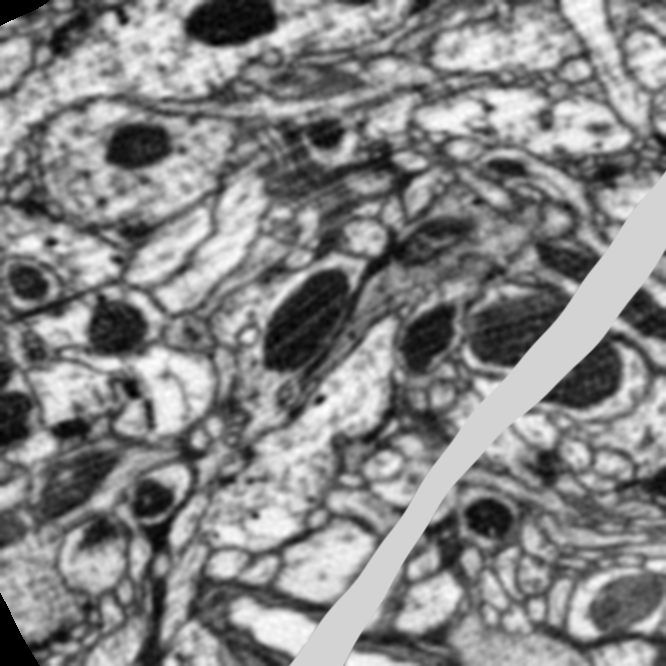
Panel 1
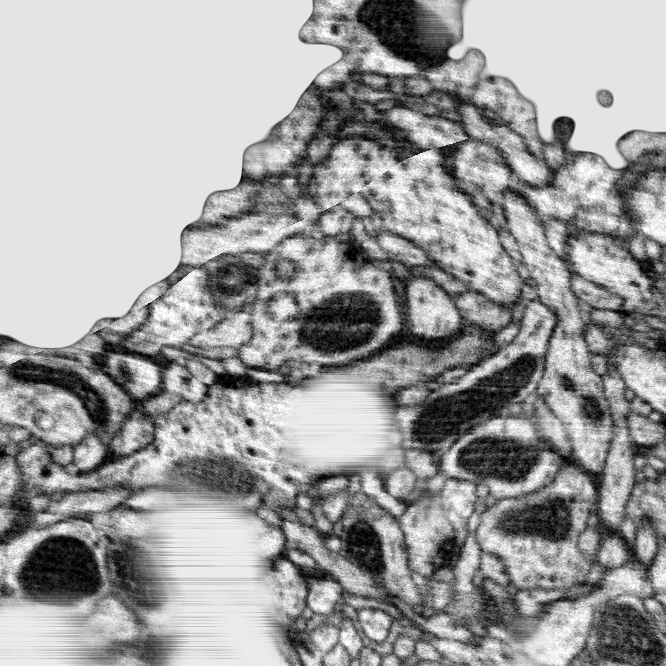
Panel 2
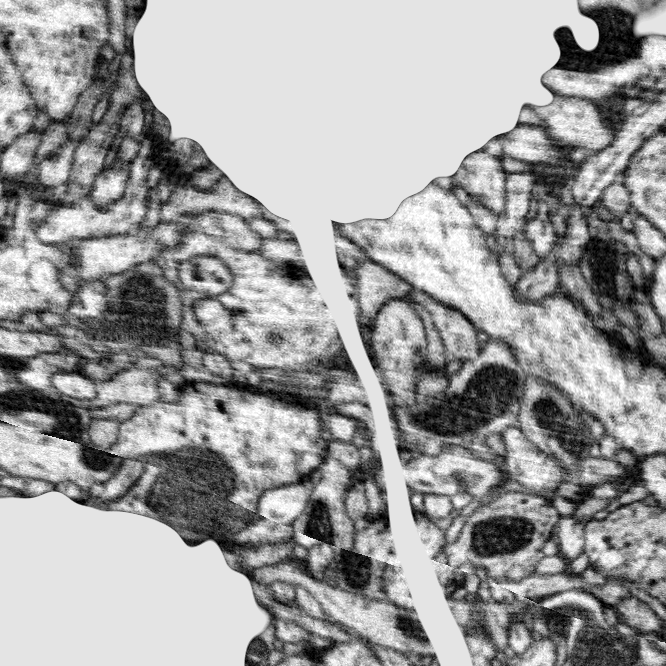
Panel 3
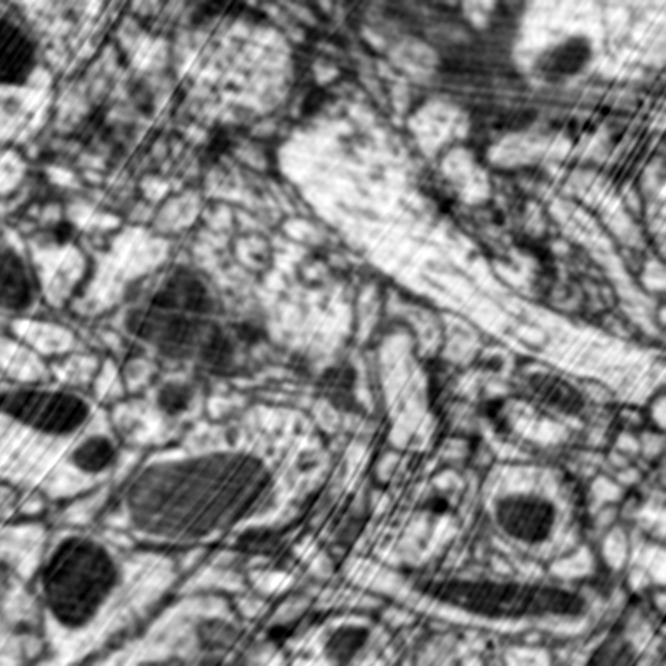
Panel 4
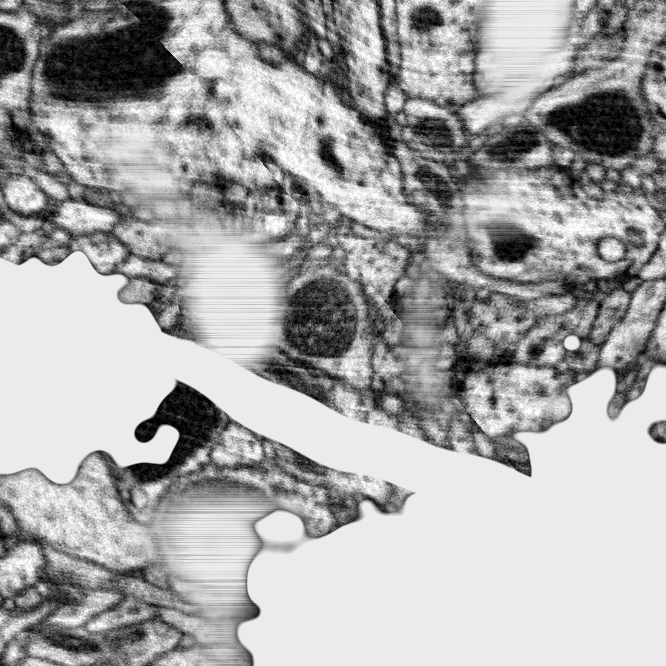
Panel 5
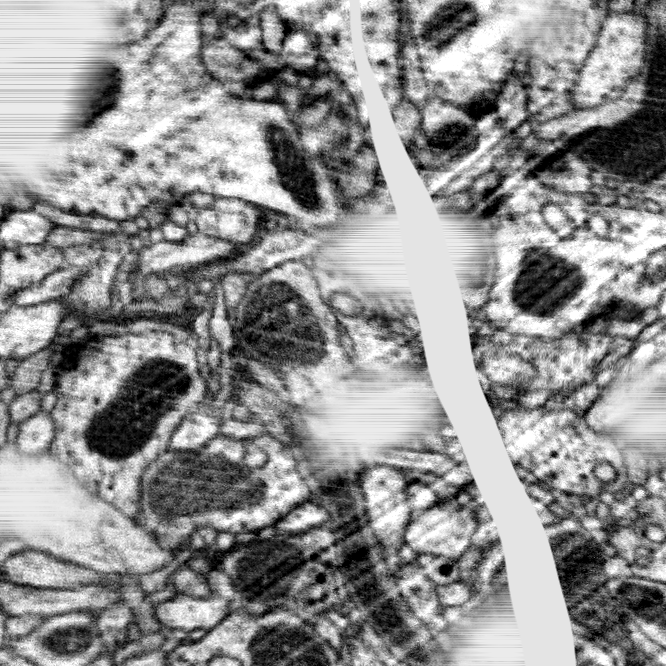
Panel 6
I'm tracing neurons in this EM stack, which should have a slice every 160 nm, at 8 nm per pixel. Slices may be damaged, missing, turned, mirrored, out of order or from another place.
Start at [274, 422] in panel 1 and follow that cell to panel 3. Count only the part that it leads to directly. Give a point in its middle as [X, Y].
[286, 316]

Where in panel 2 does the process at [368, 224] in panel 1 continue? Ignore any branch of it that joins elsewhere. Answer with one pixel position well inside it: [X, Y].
[433, 314]

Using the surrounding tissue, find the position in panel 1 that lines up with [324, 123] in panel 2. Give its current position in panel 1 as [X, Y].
[214, 134]

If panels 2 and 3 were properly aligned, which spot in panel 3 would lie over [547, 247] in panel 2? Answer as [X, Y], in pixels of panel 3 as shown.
[509, 210]

